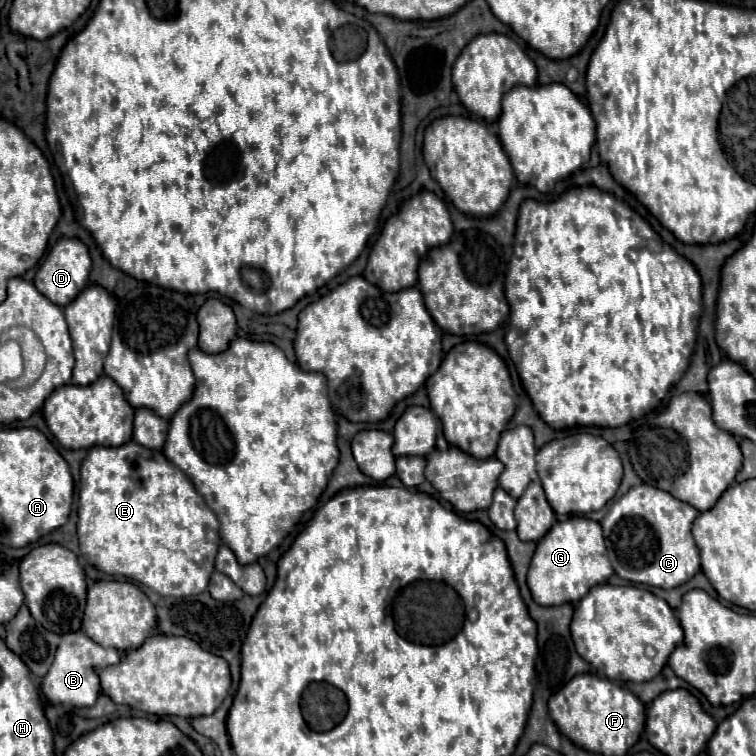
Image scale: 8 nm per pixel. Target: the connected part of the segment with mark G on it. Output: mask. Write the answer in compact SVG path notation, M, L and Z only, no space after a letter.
M569 517L567 521L557 523L537 543L537 551L527 573L527 585L533 599L545 607L555 607L561 603L577 605L591 587L607 583L611 575L613 567L607 557L601 525L585 517Z

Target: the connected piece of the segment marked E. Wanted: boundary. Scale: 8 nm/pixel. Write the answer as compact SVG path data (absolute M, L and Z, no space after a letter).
M129 441L121 447L91 447L81 463L79 523L77 537L81 555L109 575L121 575L141 583L163 597L189 597L207 589L219 551L219 521L209 511L193 483L173 467L161 451Z

